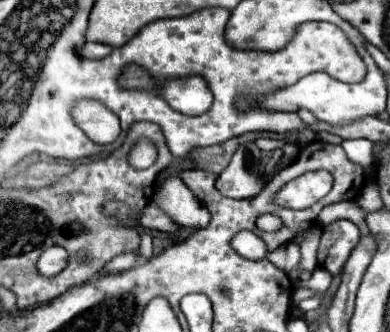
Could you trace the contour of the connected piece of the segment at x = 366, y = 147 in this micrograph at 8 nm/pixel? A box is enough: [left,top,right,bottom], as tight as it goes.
[342,140,374,176]

